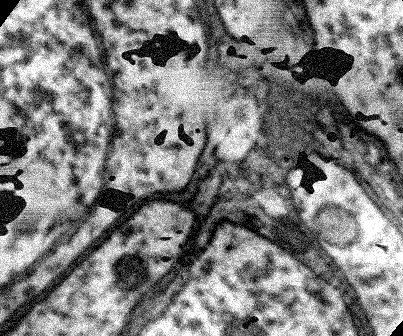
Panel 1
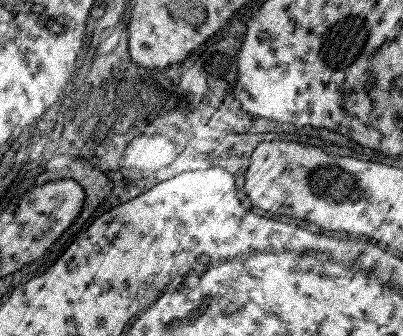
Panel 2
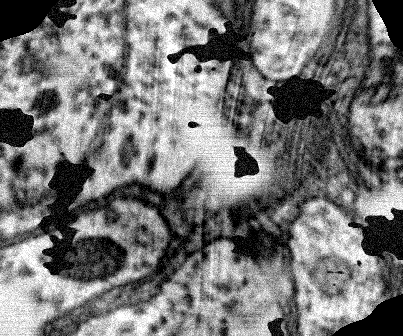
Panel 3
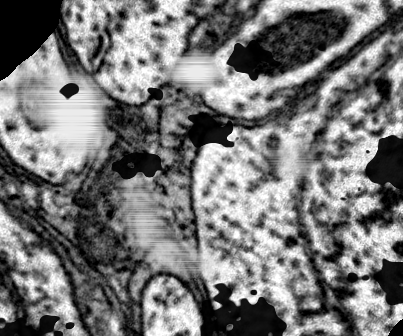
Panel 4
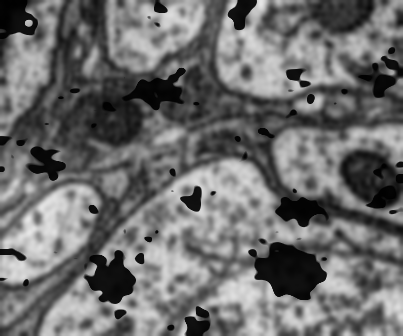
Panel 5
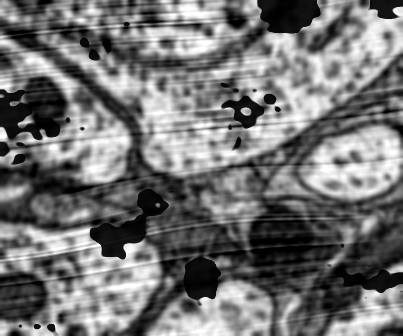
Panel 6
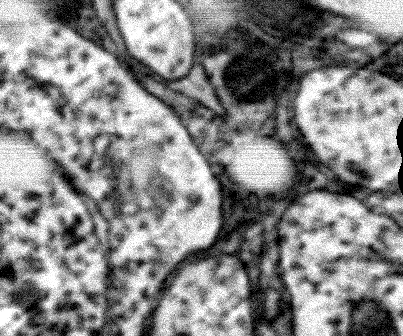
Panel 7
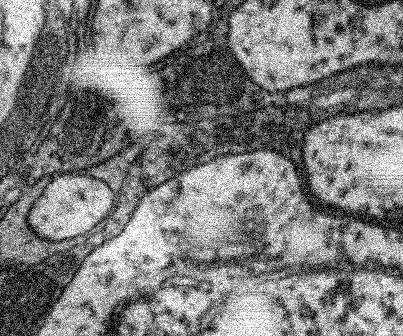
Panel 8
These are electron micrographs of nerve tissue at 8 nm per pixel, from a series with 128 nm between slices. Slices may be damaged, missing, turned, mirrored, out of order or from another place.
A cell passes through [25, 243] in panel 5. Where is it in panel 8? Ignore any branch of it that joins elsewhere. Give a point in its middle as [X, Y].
[73, 204]

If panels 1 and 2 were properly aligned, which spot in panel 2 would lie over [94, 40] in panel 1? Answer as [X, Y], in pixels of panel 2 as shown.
[134, 324]

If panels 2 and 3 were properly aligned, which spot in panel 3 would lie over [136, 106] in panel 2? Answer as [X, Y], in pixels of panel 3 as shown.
[284, 165]

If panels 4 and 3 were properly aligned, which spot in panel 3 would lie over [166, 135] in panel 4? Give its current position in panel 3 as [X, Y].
[208, 203]

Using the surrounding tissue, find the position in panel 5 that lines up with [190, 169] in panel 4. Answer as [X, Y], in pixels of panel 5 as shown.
[195, 166]

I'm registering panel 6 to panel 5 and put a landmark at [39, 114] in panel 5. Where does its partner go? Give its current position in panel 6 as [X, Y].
[353, 268]

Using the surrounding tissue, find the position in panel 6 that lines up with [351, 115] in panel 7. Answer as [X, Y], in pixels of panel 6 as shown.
[222, 332]

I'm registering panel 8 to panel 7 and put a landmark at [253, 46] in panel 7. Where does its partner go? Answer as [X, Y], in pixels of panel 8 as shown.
[76, 119]

